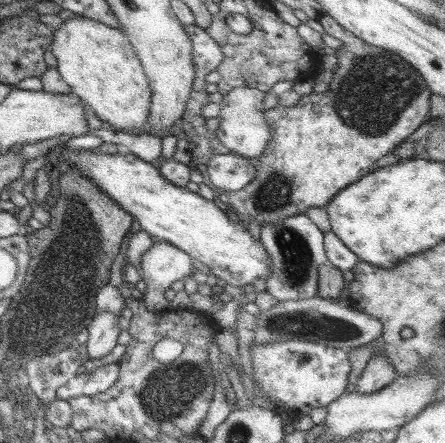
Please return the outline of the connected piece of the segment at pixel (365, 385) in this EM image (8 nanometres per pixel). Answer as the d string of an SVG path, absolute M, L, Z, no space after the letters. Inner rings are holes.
M372 354L356 384L358 393L366 394L380 391L390 385L397 377L395 368L383 355Z

